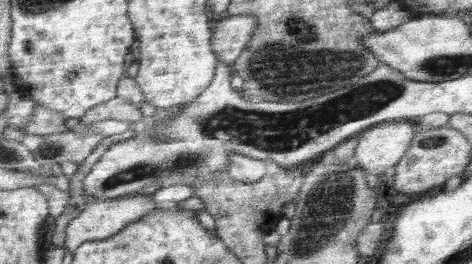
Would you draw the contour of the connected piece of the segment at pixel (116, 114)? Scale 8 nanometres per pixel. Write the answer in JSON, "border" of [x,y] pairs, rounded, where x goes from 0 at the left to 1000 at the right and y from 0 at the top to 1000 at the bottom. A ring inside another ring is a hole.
{"border":[[[246,367],[176,432],[169,447],[169,477],[189,481],[222,455],[265,455],[288,470],[303,447],[305,439],[297,409],[290,409],[261,371]]]}

